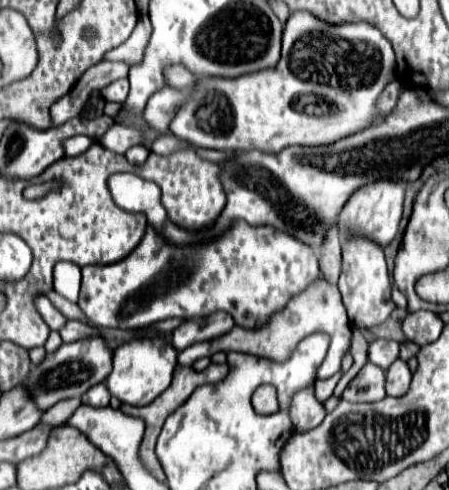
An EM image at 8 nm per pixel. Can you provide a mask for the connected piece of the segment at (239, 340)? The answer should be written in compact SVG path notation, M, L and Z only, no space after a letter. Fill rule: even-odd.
M320 277L308 291L304 291L300 297L294 297L288 307L282 313L276 313L272 317L272 321L268 325L264 325L264 329L256 331L248 331L248 329L240 329L238 325L226 333L224 337L212 339L212 341L204 341L204 343L196 343L184 351L178 353L178 363L188 367L192 365L196 359L200 357L212 357L218 351L240 351L240 353L250 353L250 355L258 355L258 357L266 357L272 361L286 361L290 357L290 353L296 349L296 345L312 333L326 333L330 335L330 349L328 355L324 359L324 363L318 367L316 378L320 380L332 377L334 373L338 373L342 369L342 359L344 355L350 353L352 347L352 329L350 329L350 321L346 317L346 309L342 305L338 287L332 287L324 281L324 277Z

